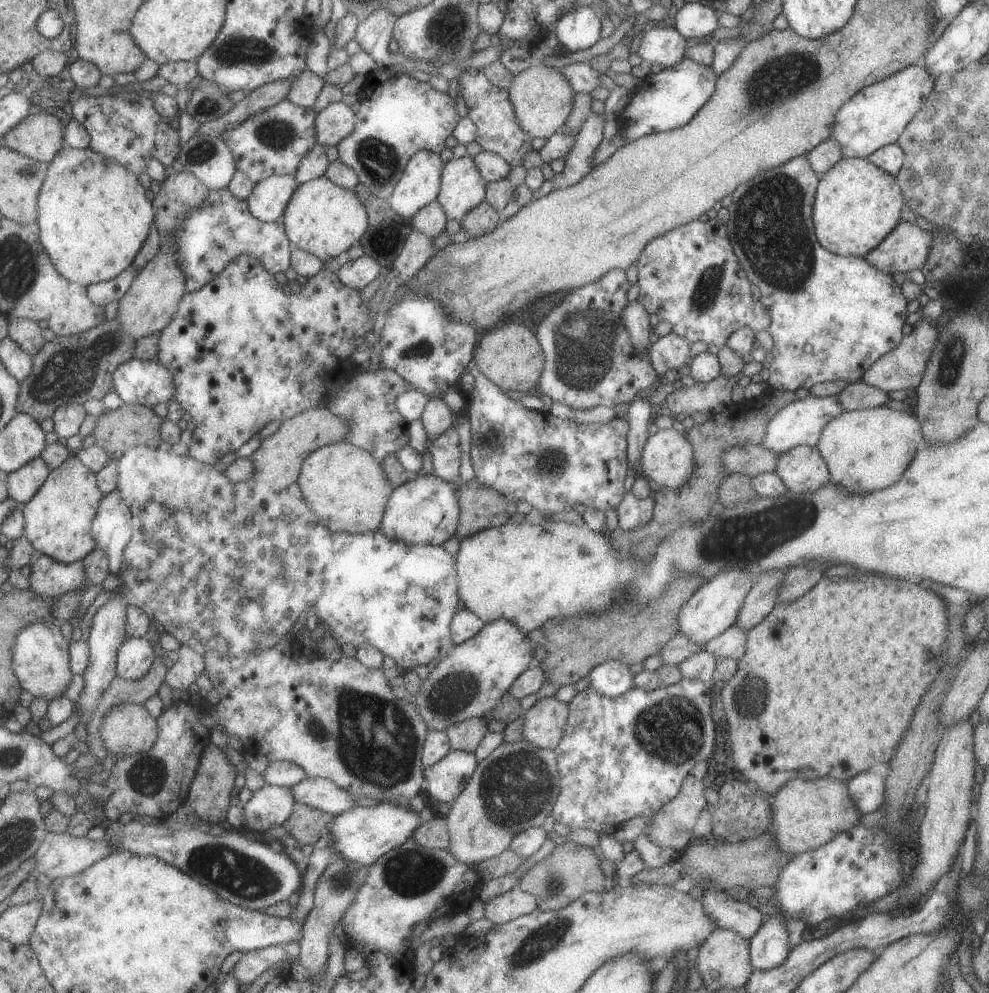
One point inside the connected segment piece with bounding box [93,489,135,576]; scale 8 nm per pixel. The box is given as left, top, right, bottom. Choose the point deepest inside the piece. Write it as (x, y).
(113, 528)

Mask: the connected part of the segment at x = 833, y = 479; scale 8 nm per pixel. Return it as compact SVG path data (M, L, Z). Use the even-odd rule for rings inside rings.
M881 405L872 409L843 411L832 418L820 432L816 447L824 458L830 482L847 494L867 494L895 484L921 446L922 430L914 413L894 411Z

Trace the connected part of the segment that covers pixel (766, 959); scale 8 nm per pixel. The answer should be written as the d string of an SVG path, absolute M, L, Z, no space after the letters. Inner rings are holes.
M776 914L762 917L762 925L749 938L749 958L754 970L769 970L789 954L789 937L784 920Z

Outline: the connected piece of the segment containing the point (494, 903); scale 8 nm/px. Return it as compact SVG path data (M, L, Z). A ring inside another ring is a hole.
M513 886L511 890L485 903L484 918L490 920L494 925L500 925L529 914L537 908L534 896L524 893L518 886Z

